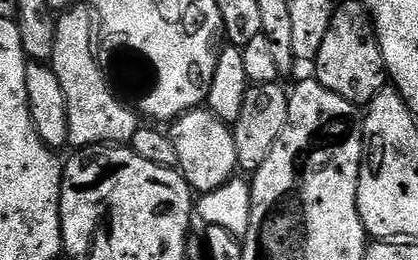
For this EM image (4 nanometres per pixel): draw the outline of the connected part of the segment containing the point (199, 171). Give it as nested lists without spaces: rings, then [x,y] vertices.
[[[206,107],[191,109],[188,113],[177,117],[171,122],[167,130],[168,138],[174,145],[174,152],[177,156],[176,169],[184,182],[187,183],[193,194],[203,195],[222,187],[227,181],[232,180],[238,173],[238,151],[234,147],[234,135],[231,128],[225,122],[219,121]]]

